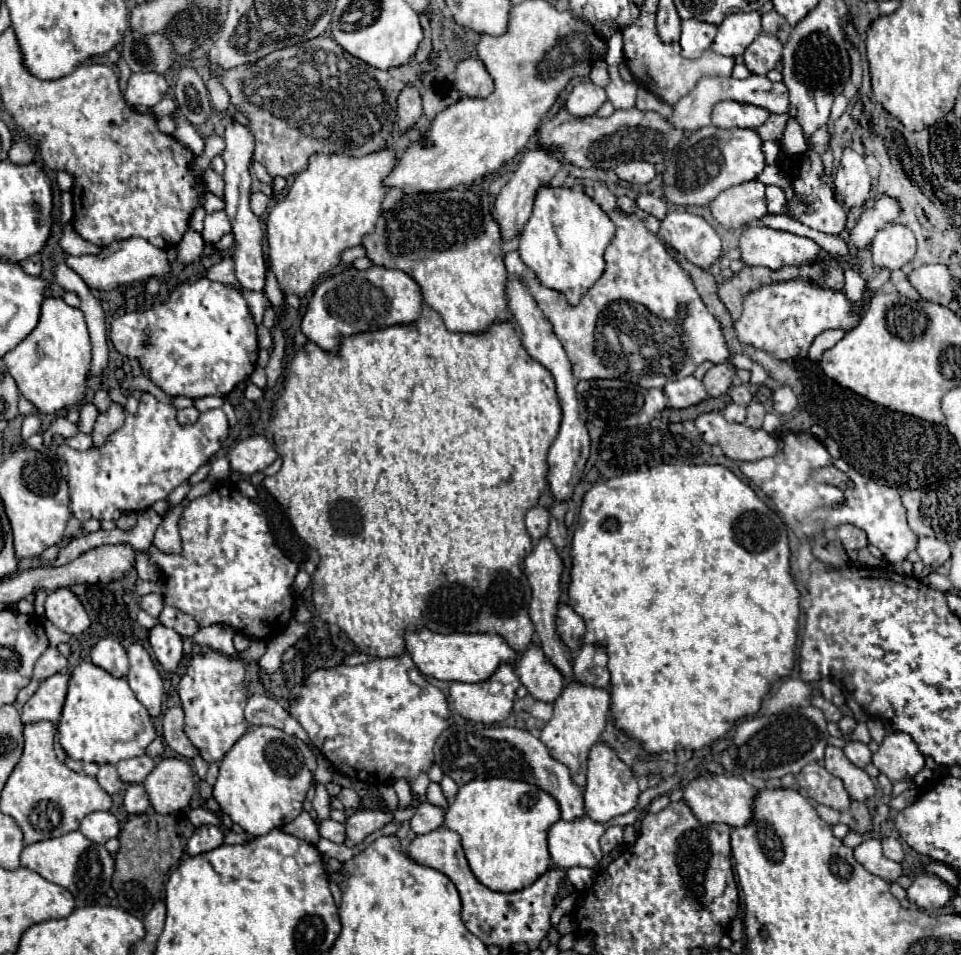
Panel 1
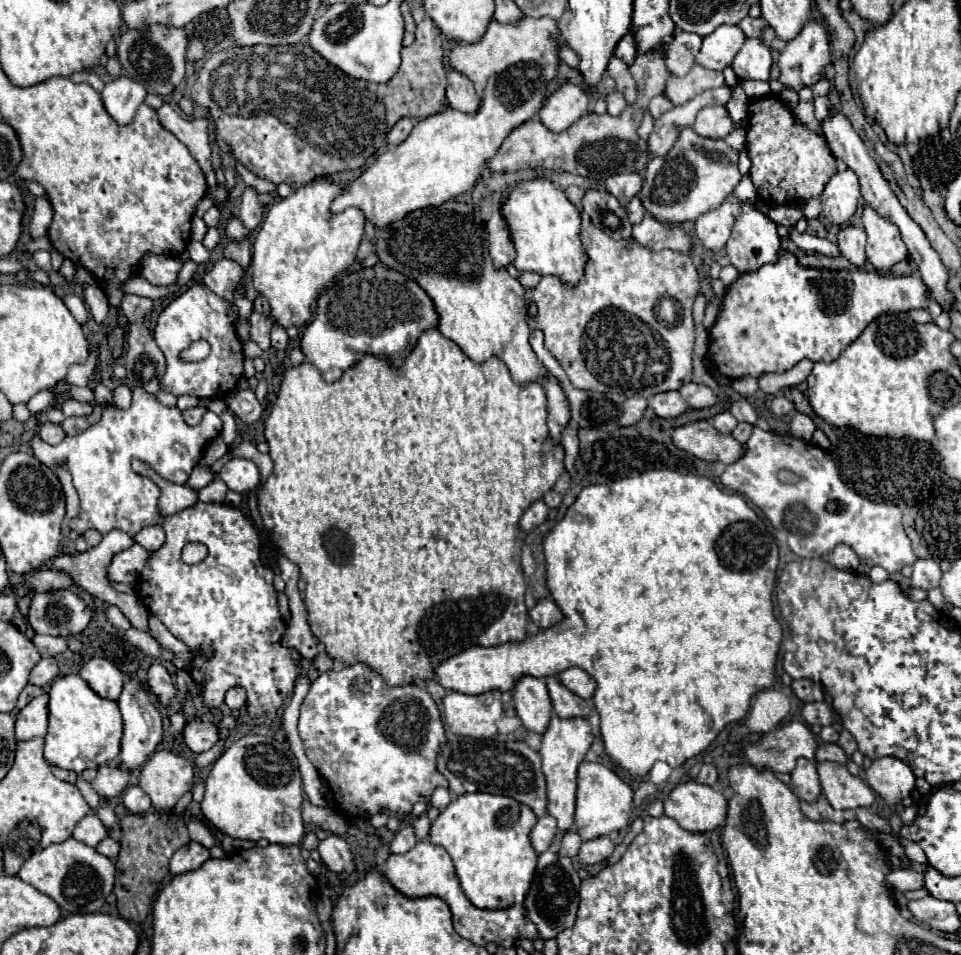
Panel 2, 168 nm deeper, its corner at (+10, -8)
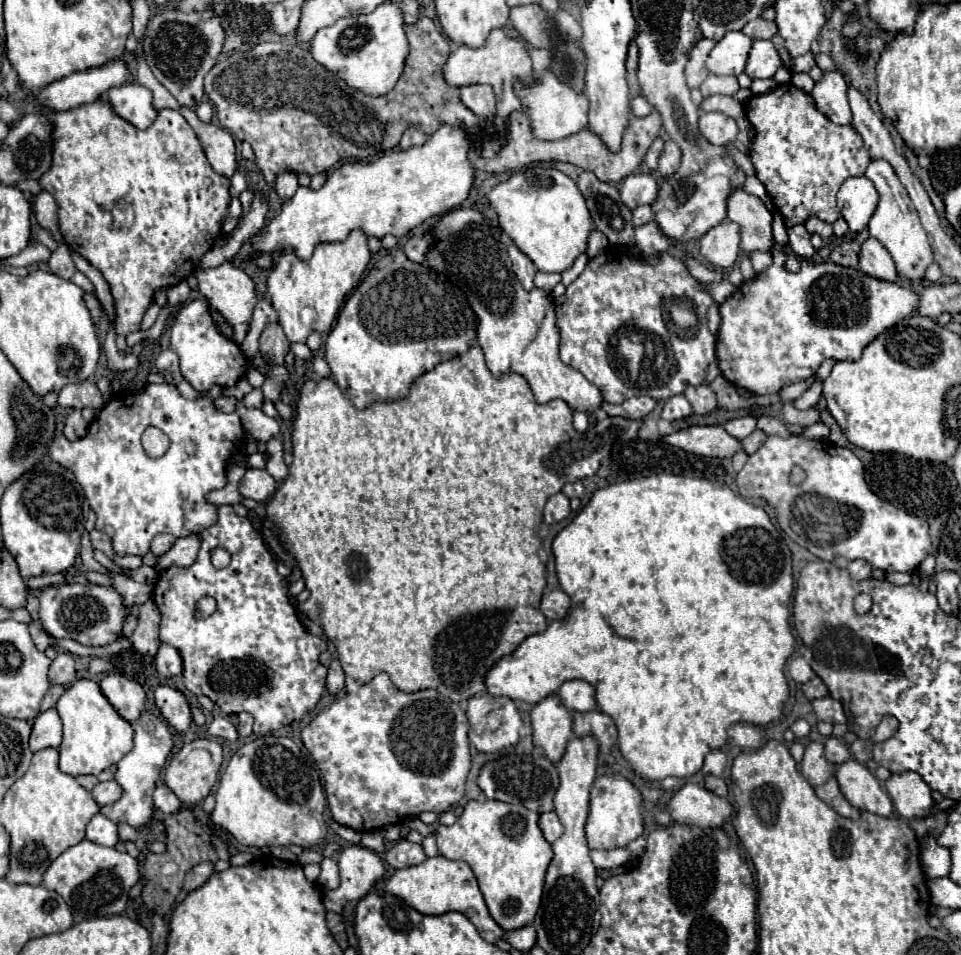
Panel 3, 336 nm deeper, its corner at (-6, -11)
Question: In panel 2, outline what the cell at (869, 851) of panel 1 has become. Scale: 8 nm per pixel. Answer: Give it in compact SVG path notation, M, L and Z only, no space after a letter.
M892 870L888 876L888 886L896 888L900 892L908 892L908 890L918 890L922 884L922 876L916 870Z

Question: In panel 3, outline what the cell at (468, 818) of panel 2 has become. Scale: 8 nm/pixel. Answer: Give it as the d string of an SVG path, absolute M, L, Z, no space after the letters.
M468 801L464 813L454 825L438 825L436 829L440 855L444 855L446 859L464 859L472 867L490 915L506 931L530 925L540 907L544 875L548 863L552 861L552 845L544 839L544 835L540 835L540 825L536 823L536 819L540 819L540 815L536 811L528 811L524 805L502 801Z

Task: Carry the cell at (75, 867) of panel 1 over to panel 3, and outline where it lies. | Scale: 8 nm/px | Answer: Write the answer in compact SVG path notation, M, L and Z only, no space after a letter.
M84 839L52 861L52 865L44 873L42 885L50 891L56 891L76 913L76 917L90 919L122 913L128 903L128 891L136 885L138 879L140 865L134 857Z

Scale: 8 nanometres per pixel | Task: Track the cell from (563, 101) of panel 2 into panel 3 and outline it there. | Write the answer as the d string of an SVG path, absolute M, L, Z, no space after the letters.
M532 49L532 61L534 61L534 77L540 79L540 83L532 85L528 89L524 89L518 81L514 81L514 85L516 85L518 97L526 105L526 115L532 121L534 135L538 139L566 139L566 137L586 129L588 127L588 97L586 97L586 93L574 91L572 87L562 83L550 71L550 51Z

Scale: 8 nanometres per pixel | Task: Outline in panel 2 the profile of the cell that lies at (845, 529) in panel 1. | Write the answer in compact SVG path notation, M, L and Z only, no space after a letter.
M838 544L834 548L834 552L830 554L830 562L840 568L840 570L848 570L848 572L856 572L860 560L856 556L856 552L852 552L852 548L848 548L846 544Z

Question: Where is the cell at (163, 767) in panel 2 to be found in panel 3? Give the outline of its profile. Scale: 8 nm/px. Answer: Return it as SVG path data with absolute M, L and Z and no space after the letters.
M198 739L196 743L186 743L170 761L164 773L164 783L166 787L182 801L182 805L192 807L200 803L214 787L218 771L222 765L222 747L216 741L208 739Z

